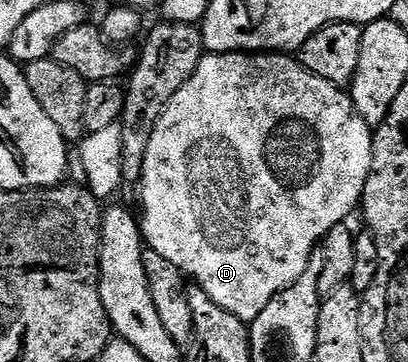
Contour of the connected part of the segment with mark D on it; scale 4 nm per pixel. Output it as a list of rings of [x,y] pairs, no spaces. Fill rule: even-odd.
[[[207,53],[197,71],[193,71],[189,83],[169,99],[161,119],[157,119],[157,127],[153,127],[149,151],[145,151],[141,232],[146,248],[157,251],[157,255],[165,255],[165,259],[180,269],[184,277],[200,285],[217,307],[225,307],[225,311],[237,315],[242,321],[255,321],[278,293],[301,279],[311,253],[319,248],[327,233],[344,224],[348,220],[346,217],[360,208],[371,170],[372,140],[372,126],[361,119],[350,96],[340,86],[313,75],[294,56],[285,53]]]

